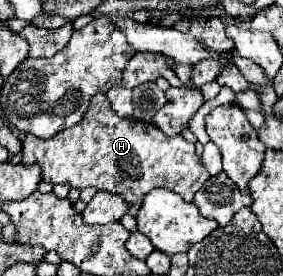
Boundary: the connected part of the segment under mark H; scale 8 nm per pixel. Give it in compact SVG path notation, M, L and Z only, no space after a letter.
M104 93L90 99L88 111L74 127L50 139L26 135L22 145L22 165L38 165L42 169L42 181L52 185L66 183L70 189L94 187L96 191L120 195L130 205L142 201L148 191L158 187L166 187L184 201L192 201L194 193L210 177L198 163L194 143L188 143L180 135L168 137L150 123L118 117Z

